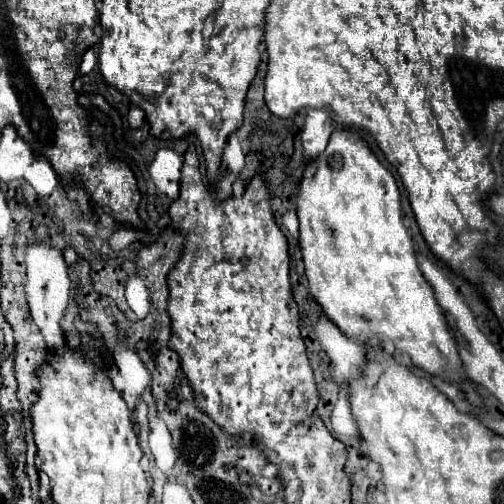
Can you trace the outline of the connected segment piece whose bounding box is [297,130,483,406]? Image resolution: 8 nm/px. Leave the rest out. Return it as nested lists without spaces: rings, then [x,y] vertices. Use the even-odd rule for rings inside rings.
[[[333,130],[325,152],[307,162],[297,194],[297,216],[299,246],[303,262],[307,262],[309,292],[321,304],[325,316],[345,334],[351,334],[351,338],[359,338],[365,350],[371,350],[373,344],[393,342],[395,350],[409,356],[415,368],[459,384],[471,404],[483,406],[475,388],[463,380],[463,362],[457,354],[457,344],[449,332],[443,310],[433,296],[433,288],[419,270],[413,240],[401,222],[397,182],[377,160],[367,142],[355,132]]]

